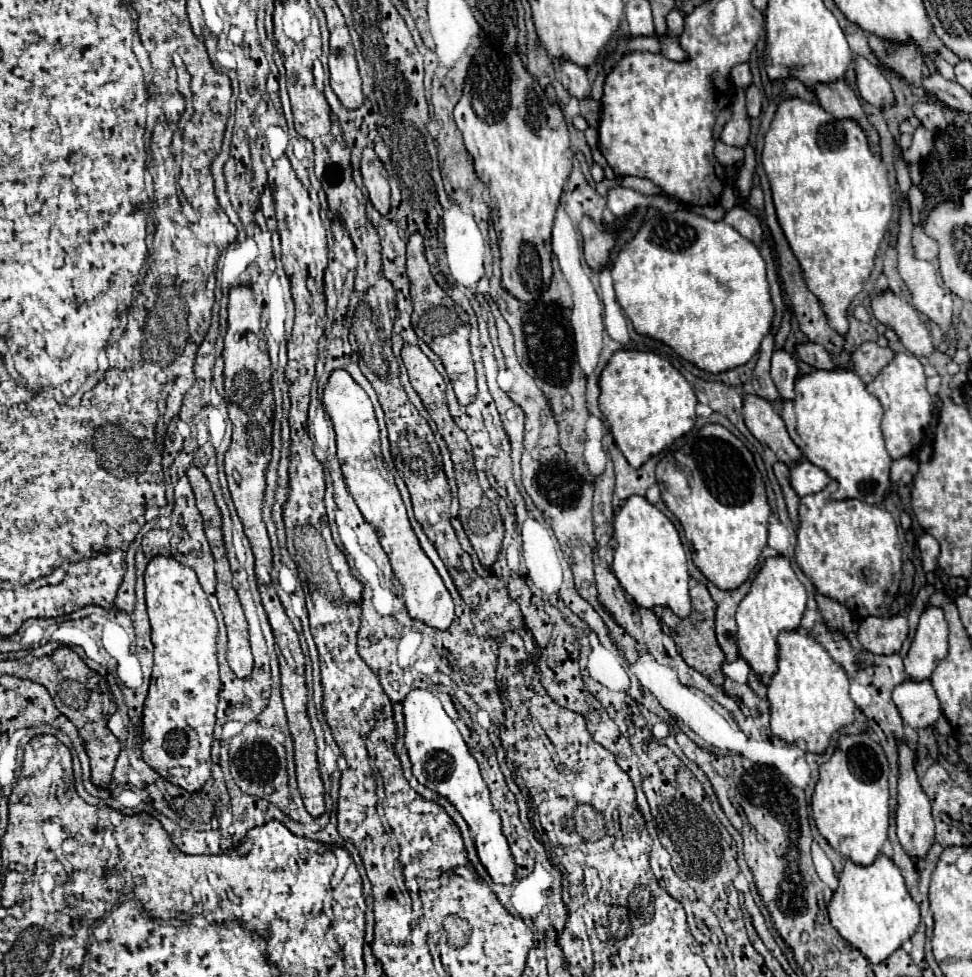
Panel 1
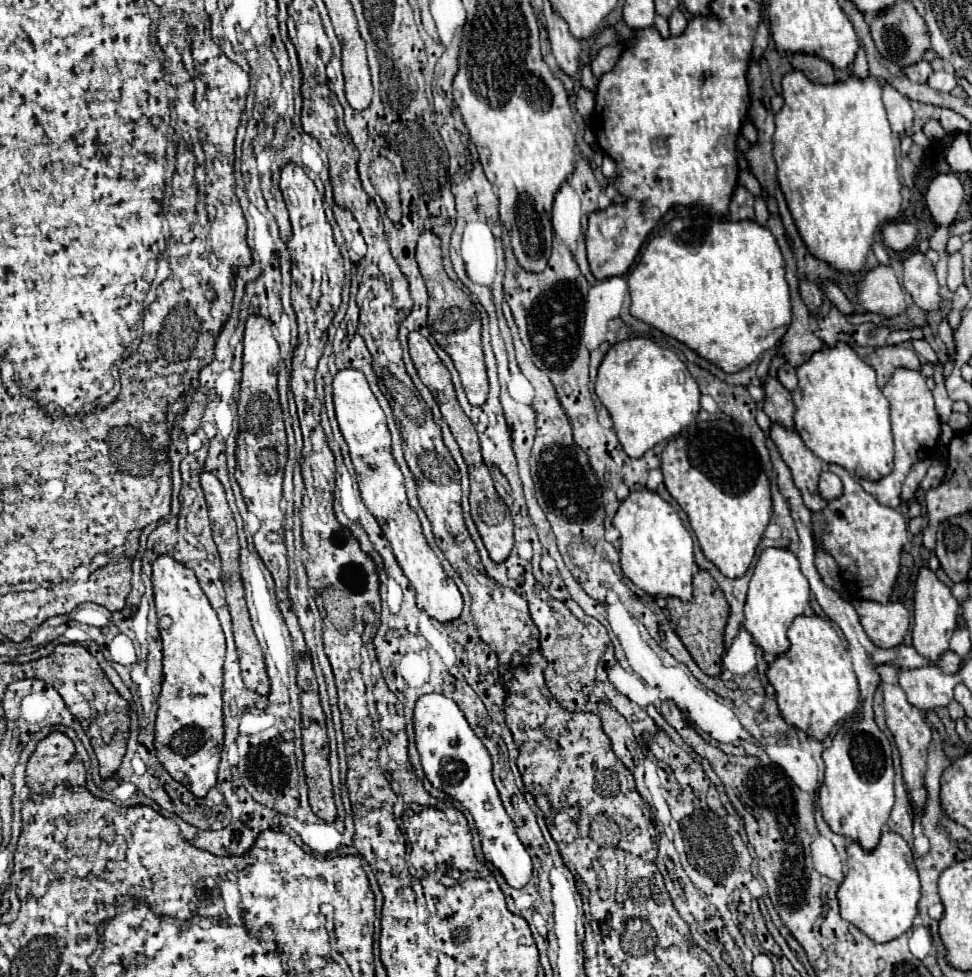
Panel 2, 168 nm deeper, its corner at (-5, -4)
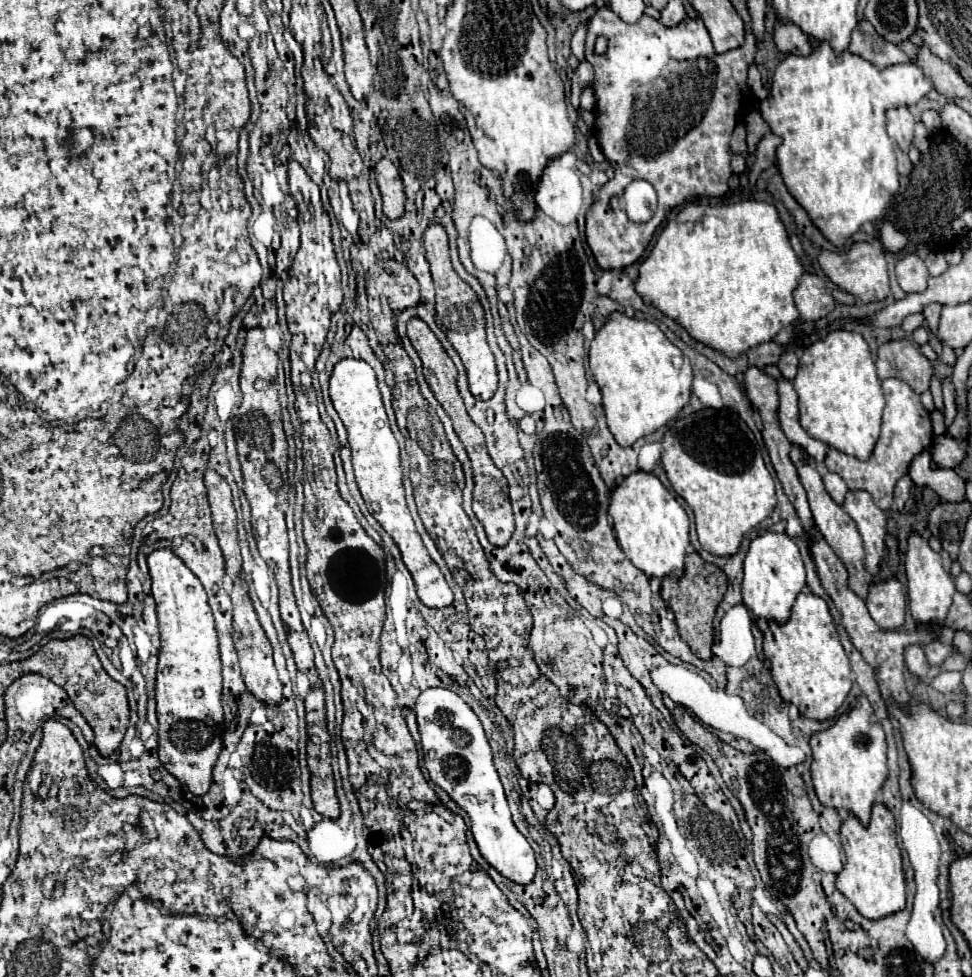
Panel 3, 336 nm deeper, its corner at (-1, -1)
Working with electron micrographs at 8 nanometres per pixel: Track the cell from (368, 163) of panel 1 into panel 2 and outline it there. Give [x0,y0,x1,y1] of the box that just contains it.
[369,157,401,223]

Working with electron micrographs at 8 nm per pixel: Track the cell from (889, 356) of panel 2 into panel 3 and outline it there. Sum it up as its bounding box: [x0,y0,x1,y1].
[877,340,933,394]

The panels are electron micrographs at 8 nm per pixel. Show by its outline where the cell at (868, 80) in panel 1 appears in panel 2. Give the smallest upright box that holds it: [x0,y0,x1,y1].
[883,83,913,135]

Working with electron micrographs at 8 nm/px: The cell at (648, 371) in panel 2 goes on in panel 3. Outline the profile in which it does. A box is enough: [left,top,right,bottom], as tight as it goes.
[589,312,691,446]

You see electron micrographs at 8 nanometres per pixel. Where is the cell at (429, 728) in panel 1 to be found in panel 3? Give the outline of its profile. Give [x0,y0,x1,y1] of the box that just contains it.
[417,688,537,884]

